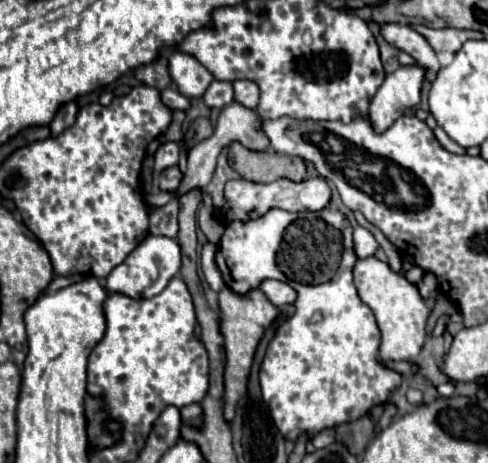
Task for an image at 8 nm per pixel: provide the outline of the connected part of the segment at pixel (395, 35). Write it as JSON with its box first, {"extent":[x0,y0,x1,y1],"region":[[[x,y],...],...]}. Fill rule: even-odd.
{"extent":[381,23,439,81],"region":[[[383,23],[381,25],[381,35],[387,43],[391,43],[393,47],[409,53],[421,67],[425,67],[427,69],[427,81],[435,79],[435,75],[439,71],[437,55],[419,33],[415,33],[409,25]]]}

